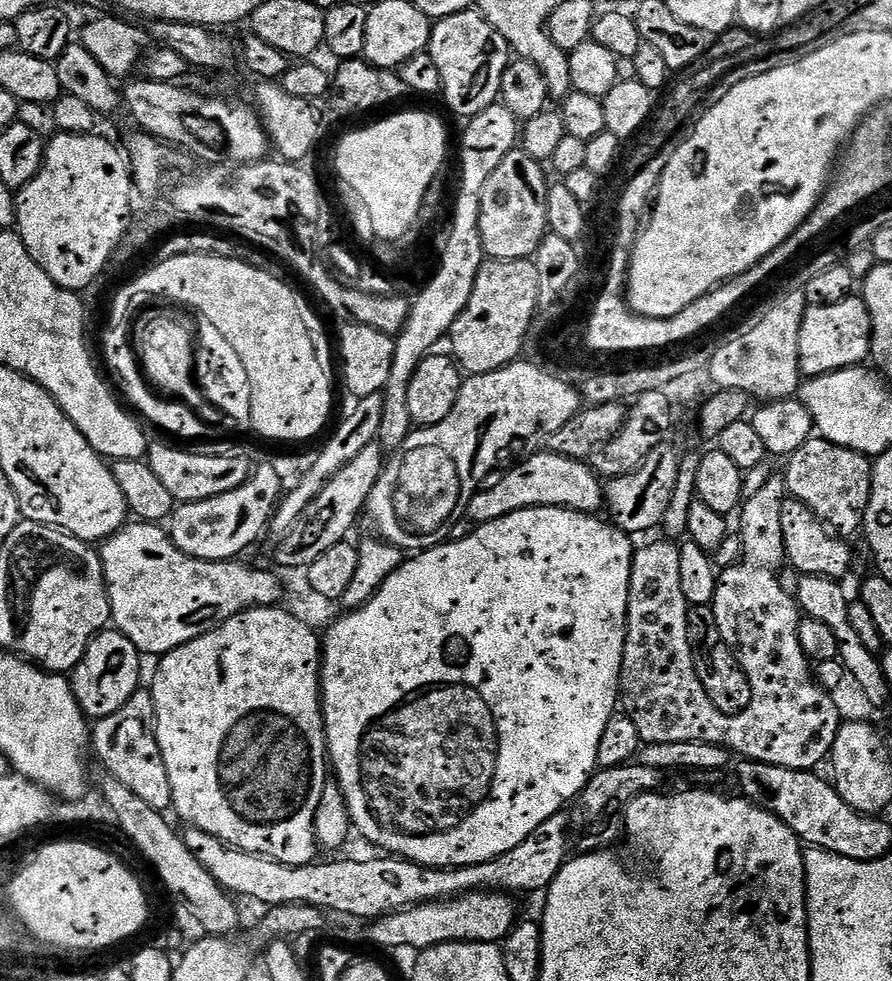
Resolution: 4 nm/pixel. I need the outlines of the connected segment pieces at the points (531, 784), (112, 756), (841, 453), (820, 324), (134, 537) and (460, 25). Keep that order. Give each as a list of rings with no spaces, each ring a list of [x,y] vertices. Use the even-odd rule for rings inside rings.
[[[523,508],[514,514],[506,514],[494,522],[486,522],[479,525],[470,534],[470,538],[462,538],[437,544],[435,548],[423,549],[411,558],[405,559],[390,578],[376,591],[361,608],[348,610],[339,618],[336,618],[326,628],[322,636],[322,663],[320,665],[320,698],[324,709],[324,739],[326,741],[326,756],[330,761],[331,771],[334,773],[335,783],[340,785],[344,801],[348,807],[348,814],[352,818],[353,829],[361,832],[372,844],[385,848],[385,853],[396,858],[411,860],[413,864],[425,868],[437,867],[443,869],[465,868],[471,864],[485,864],[487,860],[498,858],[514,846],[518,846],[546,818],[557,815],[563,804],[568,804],[577,799],[588,781],[597,771],[598,765],[598,742],[602,742],[602,730],[606,730],[606,722],[610,722],[612,716],[617,715],[618,701],[620,698],[620,671],[624,661],[624,643],[626,642],[626,630],[628,629],[628,591],[630,590],[630,570],[632,569],[632,553],[634,544],[631,544],[629,533],[620,531],[611,523],[600,521],[601,517],[586,512],[576,512],[573,508]],[[434,844],[438,844],[438,860],[434,860]]]
[[[138,690],[122,710],[99,717],[91,729],[90,744],[96,747],[96,756],[104,763],[103,771],[107,775],[118,778],[122,786],[134,790],[134,794],[138,794],[146,806],[154,806],[156,812],[167,813],[171,809],[170,778],[156,737],[156,711],[151,691]]]
[[[813,438],[787,457],[788,473],[783,473],[782,479],[786,485],[786,492],[791,499],[801,500],[829,529],[840,532],[859,533],[864,526],[864,515],[870,502],[872,493],[873,461],[867,455],[834,445],[823,438]]]
[[[856,294],[848,296],[836,305],[809,306],[802,318],[802,330],[798,330],[798,362],[805,377],[828,375],[844,368],[855,368],[869,359],[872,351],[872,323],[866,302]]]
[[[128,522],[120,531],[103,541],[99,549],[100,561],[104,563],[104,580],[108,584],[108,597],[112,607],[111,623],[141,654],[148,652],[159,658],[173,652],[178,646],[206,634],[211,628],[225,624],[239,612],[249,608],[270,608],[281,603],[284,590],[275,571],[251,568],[240,562],[222,560],[199,560],[186,555],[156,522]]]
[[[479,11],[459,12],[435,21],[426,52],[432,56],[438,74],[441,75],[442,97],[444,96],[450,111],[457,112],[458,115],[464,116],[463,118],[471,118],[500,100],[502,74],[510,63],[510,49],[506,38],[502,38],[502,34],[498,34],[498,30],[494,30],[494,26],[490,26],[490,22],[486,22],[486,18],[481,16]]]

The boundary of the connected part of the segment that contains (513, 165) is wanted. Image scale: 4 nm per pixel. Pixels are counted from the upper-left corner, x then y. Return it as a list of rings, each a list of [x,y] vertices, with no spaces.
[[[514,150],[498,162],[498,170],[486,178],[486,186],[482,186],[480,195],[480,237],[484,247],[485,257],[494,260],[527,260],[535,257],[548,232],[546,222],[546,194],[550,187],[549,181],[544,181],[541,161],[530,158],[522,150]]]

